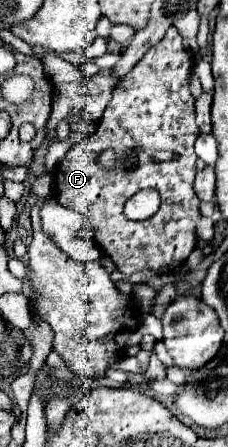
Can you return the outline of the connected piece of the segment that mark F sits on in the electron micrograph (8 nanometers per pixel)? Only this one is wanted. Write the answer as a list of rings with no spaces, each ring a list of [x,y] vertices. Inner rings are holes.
[[[174,27],[168,29],[166,37],[154,45],[140,61],[138,65],[120,79],[120,83],[114,89],[114,97],[108,103],[94,137],[82,139],[76,143],[62,163],[58,163],[56,169],[56,199],[60,205],[66,205],[78,213],[82,213],[84,223],[92,223],[96,227],[96,243],[98,247],[110,255],[114,265],[120,273],[132,275],[136,271],[142,271],[146,267],[158,271],[158,273],[170,273],[178,269],[182,263],[186,263],[188,255],[196,247],[196,223],[200,219],[200,201],[192,189],[194,175],[196,175],[196,153],[194,153],[194,141],[200,135],[200,129],[194,123],[196,111],[194,111],[194,97],[188,89],[188,75],[192,73],[192,53],[188,53],[182,47],[182,37]],[[112,147],[116,151],[116,165],[114,169],[102,169],[96,159],[98,155]],[[152,187],[160,193],[160,209],[154,217],[146,221],[130,221],[124,215],[124,203],[138,193],[140,189]]]

